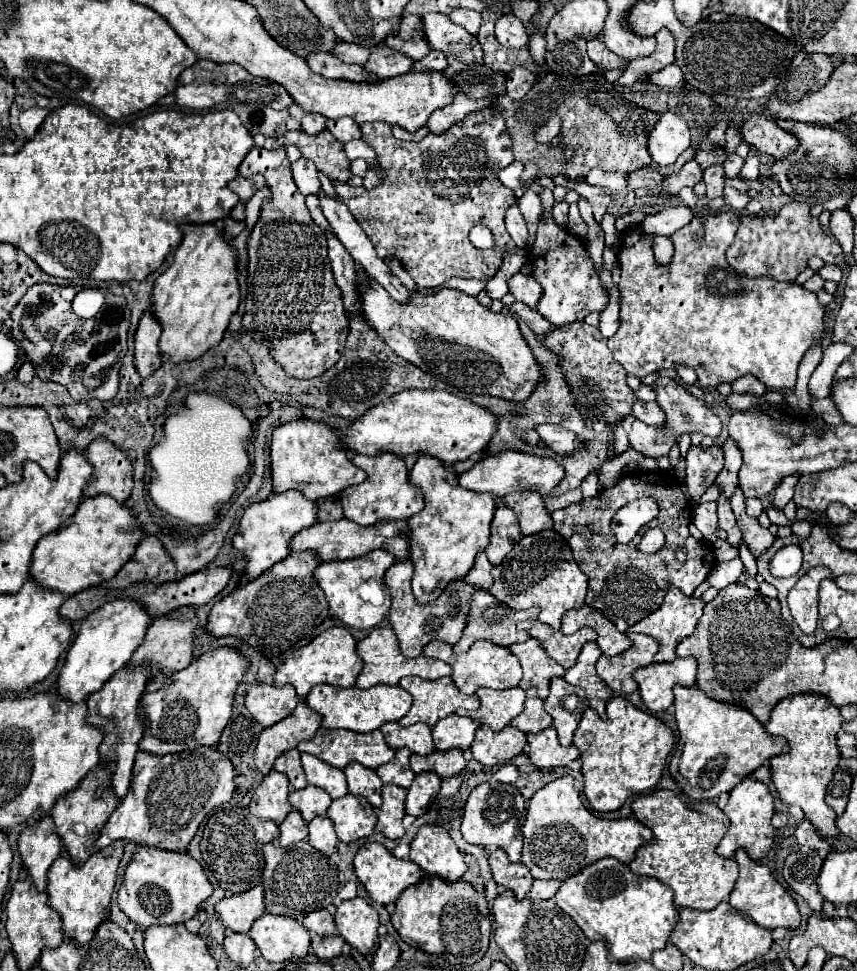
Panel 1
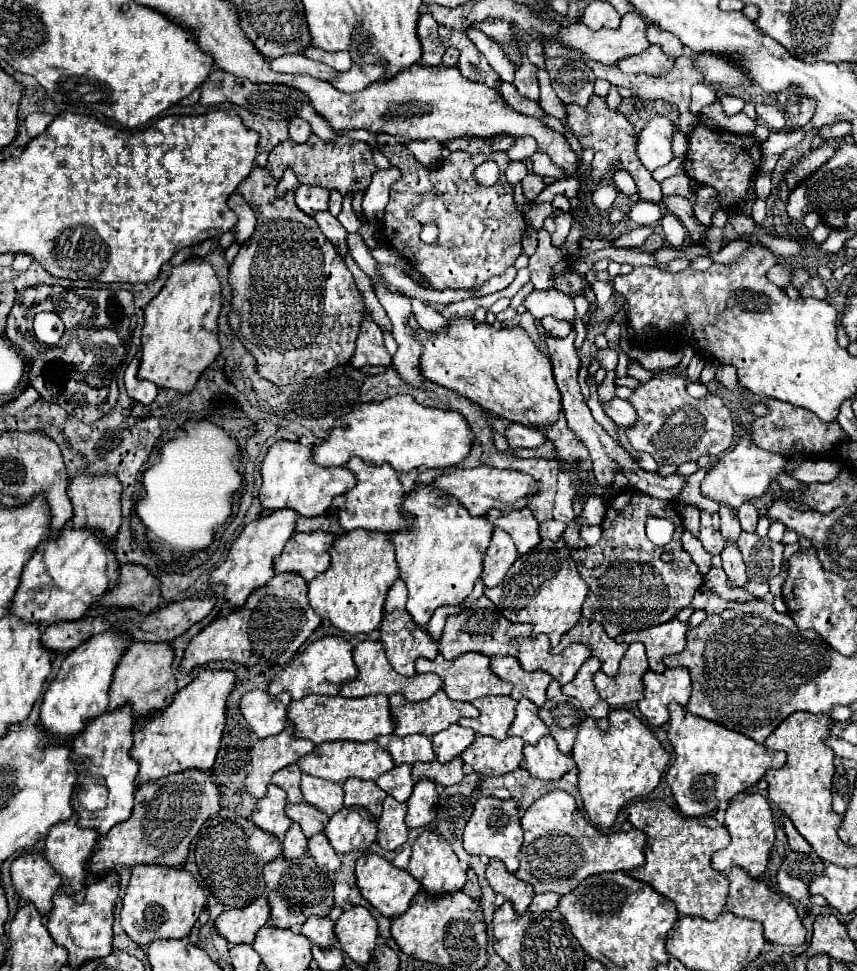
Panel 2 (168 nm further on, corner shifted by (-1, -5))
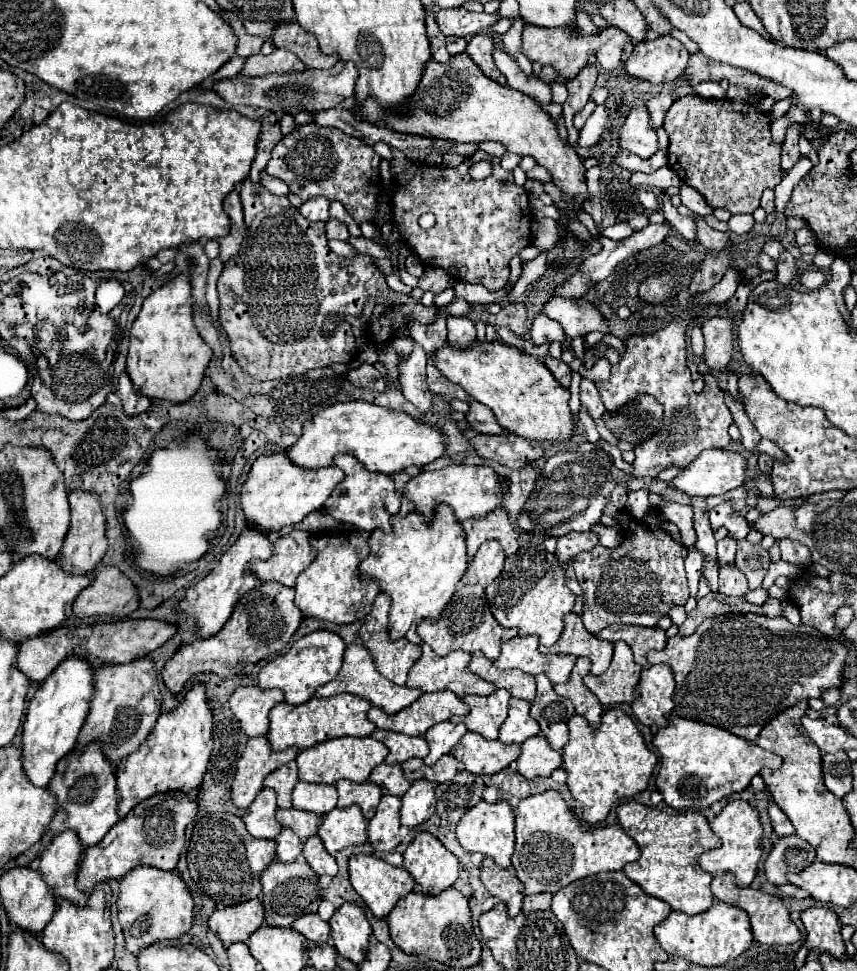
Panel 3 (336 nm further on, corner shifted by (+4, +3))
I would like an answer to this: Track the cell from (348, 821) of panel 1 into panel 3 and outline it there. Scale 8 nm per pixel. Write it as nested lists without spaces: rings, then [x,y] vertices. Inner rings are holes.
[[[358,806],[336,808],[324,816],[318,830],[324,848],[334,854],[348,846],[358,846],[368,840],[368,820],[362,816]]]

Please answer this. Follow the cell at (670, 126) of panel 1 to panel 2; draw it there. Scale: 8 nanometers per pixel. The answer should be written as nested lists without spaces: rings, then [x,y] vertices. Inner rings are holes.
[[[657,116],[649,120],[647,126],[639,132],[637,156],[649,172],[673,160],[673,150],[671,150],[673,134],[675,134],[673,122],[665,116]]]

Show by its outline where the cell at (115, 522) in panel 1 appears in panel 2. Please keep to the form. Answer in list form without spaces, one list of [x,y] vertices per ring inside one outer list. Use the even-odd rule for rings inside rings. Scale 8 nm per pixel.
[[[63,528],[59,536],[43,540],[23,568],[19,590],[15,594],[15,600],[11,602],[11,614],[19,616],[25,622],[41,622],[43,626],[61,620],[79,620],[87,612],[87,608],[97,602],[97,598],[113,590],[115,582],[119,582],[119,562],[115,562],[113,542],[99,542],[99,534],[91,534],[91,530]]]

